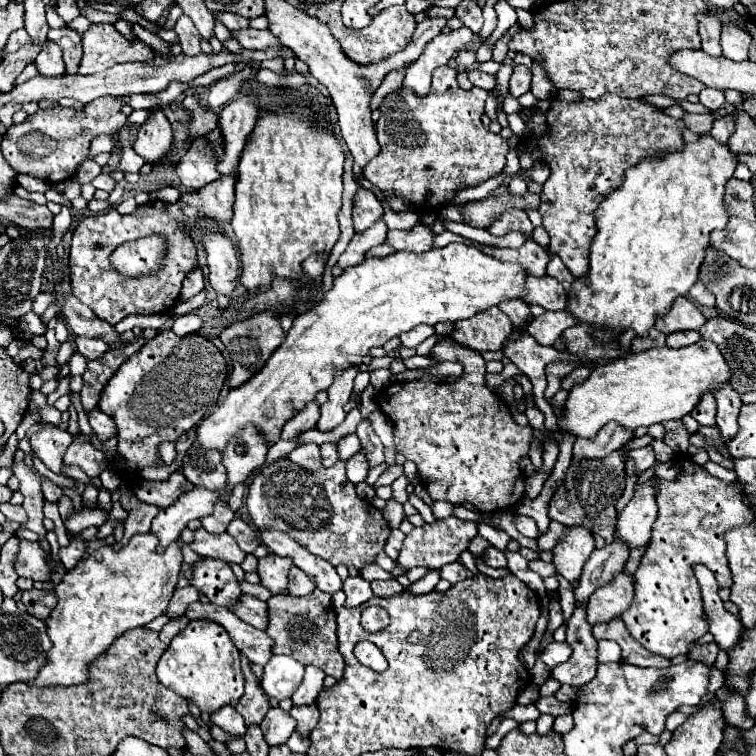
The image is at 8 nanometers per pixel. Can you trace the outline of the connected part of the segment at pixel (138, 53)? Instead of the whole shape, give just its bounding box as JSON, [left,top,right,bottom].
[77,24,155,74]

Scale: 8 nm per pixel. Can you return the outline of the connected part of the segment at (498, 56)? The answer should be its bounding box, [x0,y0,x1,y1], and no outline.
[492,22,519,63]

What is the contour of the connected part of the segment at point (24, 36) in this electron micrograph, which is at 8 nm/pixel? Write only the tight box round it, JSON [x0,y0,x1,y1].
[5,28,31,52]

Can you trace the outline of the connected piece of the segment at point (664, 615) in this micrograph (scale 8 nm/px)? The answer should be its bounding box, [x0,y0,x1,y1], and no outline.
[621,454,753,658]

